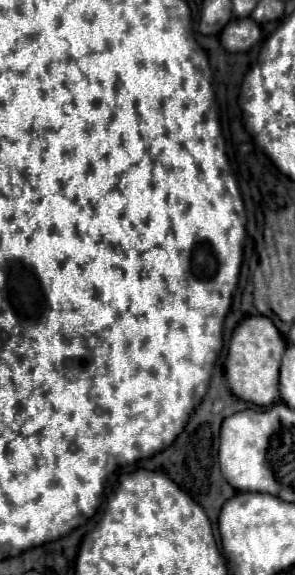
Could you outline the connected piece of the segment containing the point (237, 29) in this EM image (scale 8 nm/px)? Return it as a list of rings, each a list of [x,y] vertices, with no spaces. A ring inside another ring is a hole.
[[[247,17],[247,19],[233,19],[223,31],[221,31],[221,45],[229,53],[243,53],[249,51],[261,37],[259,25]]]

